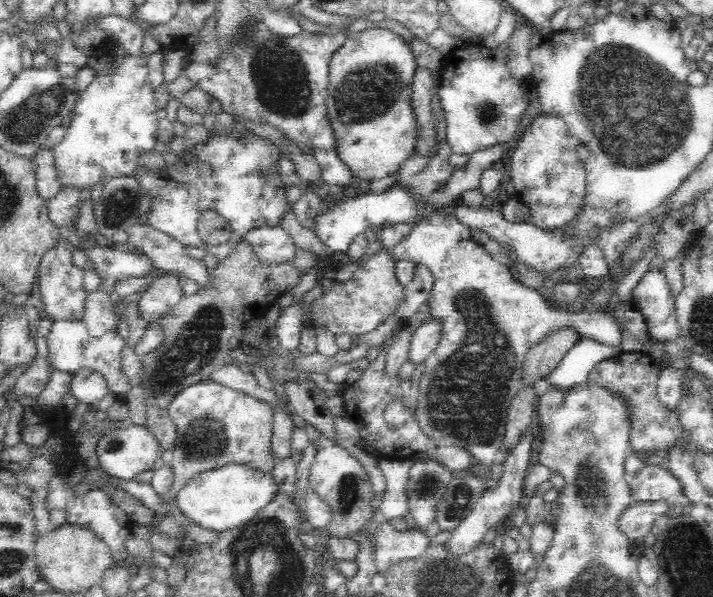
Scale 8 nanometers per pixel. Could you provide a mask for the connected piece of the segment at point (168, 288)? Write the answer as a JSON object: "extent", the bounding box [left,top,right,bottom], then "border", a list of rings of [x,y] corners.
{"extent":[138,274,184,322],"border":[[[167,274],[155,279],[145,291],[141,292],[138,303],[139,312],[147,322],[162,318],[184,298],[179,278]]]}

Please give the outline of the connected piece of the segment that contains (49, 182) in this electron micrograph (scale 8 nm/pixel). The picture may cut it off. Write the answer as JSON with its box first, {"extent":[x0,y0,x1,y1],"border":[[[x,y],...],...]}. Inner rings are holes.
{"extent":[34,148,62,201],"border":[[[53,148],[40,149],[34,159],[37,164],[35,177],[38,192],[44,200],[49,201],[62,186]]]}

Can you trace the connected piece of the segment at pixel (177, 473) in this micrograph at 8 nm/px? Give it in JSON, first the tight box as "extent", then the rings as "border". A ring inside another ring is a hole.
{"extent":[146,379,276,538],"border":[[[207,379],[182,388],[170,400],[166,413],[172,419],[177,432],[168,460],[174,479],[172,487],[161,495],[160,504],[151,510],[152,521],[146,527],[150,538],[166,520],[168,510],[176,508],[175,499],[178,492],[198,474],[238,464],[247,466],[253,472],[272,476],[276,468],[276,461],[271,452],[274,410],[268,403]]]}

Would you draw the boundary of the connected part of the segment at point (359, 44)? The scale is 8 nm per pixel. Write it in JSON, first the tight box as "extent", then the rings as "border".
{"extent":[327,29,417,180],"border":[[[366,29],[352,33],[329,62],[327,118],[334,133],[334,149],[352,176],[362,180],[380,180],[398,172],[398,168],[416,148],[417,116],[412,109],[413,76],[417,64],[411,48],[401,36],[386,29]]]}

